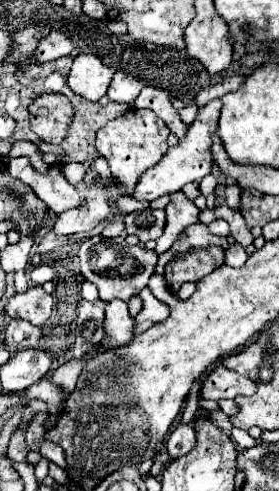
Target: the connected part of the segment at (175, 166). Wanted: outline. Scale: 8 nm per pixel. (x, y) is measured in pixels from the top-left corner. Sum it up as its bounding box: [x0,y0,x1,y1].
[133,99,221,201]

